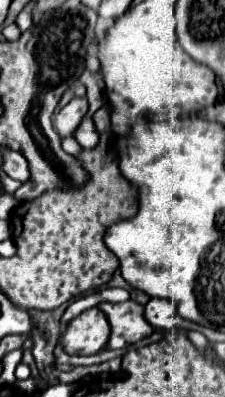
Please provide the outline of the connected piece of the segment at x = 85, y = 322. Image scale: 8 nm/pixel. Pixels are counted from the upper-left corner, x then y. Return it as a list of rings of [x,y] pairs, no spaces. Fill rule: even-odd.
[[[88,309],[74,317],[60,335],[60,345],[68,355],[98,353],[108,341],[110,325],[100,309]]]

